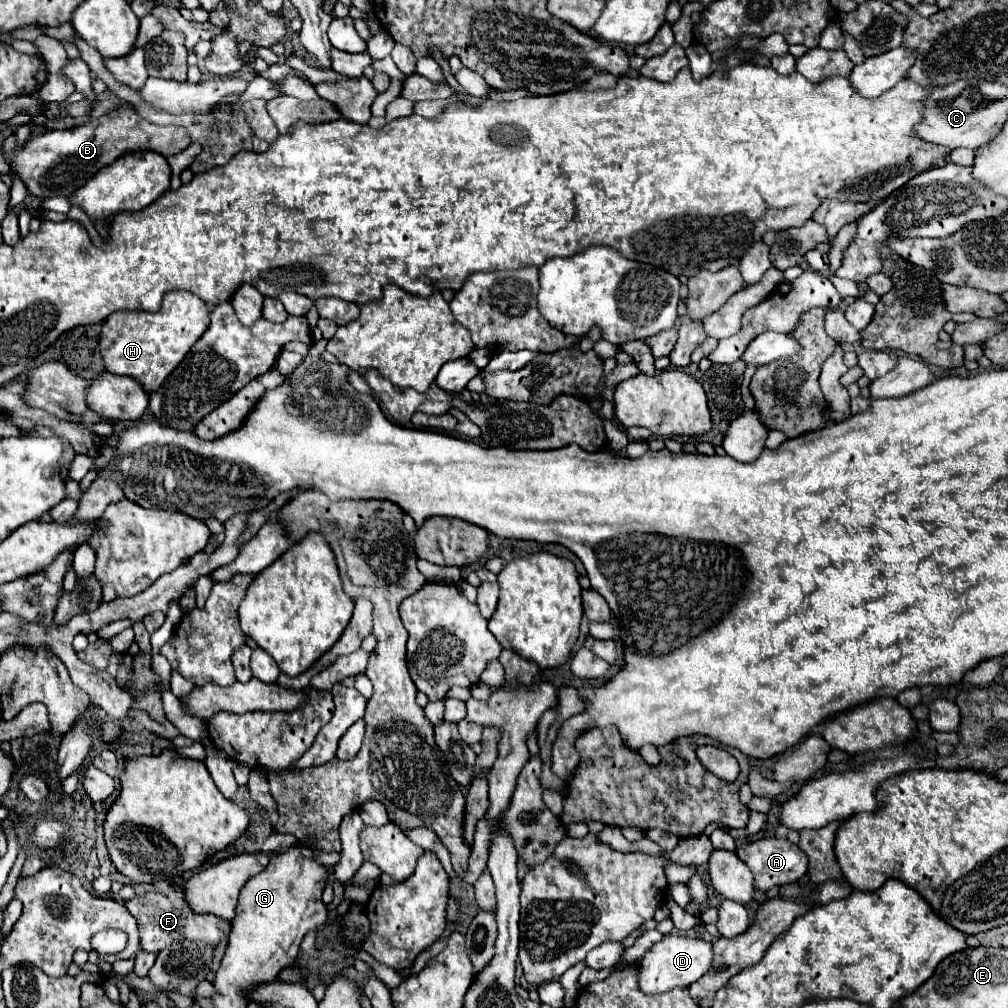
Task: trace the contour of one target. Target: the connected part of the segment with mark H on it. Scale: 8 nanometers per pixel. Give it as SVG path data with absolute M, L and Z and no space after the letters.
M170 291L156 313L112 313L100 331L100 355L106 371L136 379L146 393L158 391L170 371L184 359L202 331L206 331L210 323L208 315L208 305L188 291Z

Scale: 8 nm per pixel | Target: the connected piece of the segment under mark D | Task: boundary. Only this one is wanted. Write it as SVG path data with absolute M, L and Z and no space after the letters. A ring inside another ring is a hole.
M664 935L662 941L654 943L646 955L642 957L638 969L638 989L644 995L658 995L672 991L674 987L688 987L696 979L700 979L710 969L710 943L702 939L690 939L690 937L676 937L676 935Z

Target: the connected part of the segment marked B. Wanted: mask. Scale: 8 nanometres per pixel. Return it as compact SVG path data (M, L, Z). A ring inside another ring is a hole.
M122 107L116 115L104 115L92 119L80 127L66 131L48 131L30 137L22 147L10 155L10 175L18 177L30 195L36 199L48 197L70 197L80 189L90 177L94 177L102 167L114 163L120 155L128 151L158 151L164 157L182 153L192 143L192 137L184 127L176 125L154 125L142 119L132 107Z

